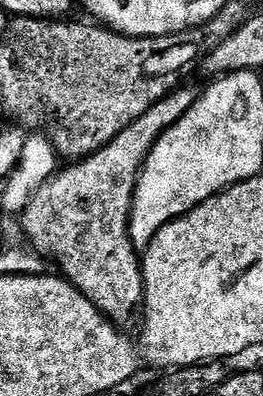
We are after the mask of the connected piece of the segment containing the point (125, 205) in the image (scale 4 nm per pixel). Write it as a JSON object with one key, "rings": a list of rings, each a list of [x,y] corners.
{"rings":[[[184,83],[172,93],[167,93],[165,99],[153,103],[141,119],[133,119],[121,135],[117,135],[105,147],[101,147],[92,153],[90,157],[76,160],[68,169],[60,168],[27,200],[23,208],[21,220],[23,220],[23,233],[32,249],[44,258],[53,260],[59,264],[58,272],[66,280],[70,281],[76,289],[82,291],[85,299],[97,307],[107,320],[118,325],[120,330],[130,330],[130,325],[140,320],[143,308],[143,266],[137,246],[131,241],[131,195],[135,187],[135,179],[144,158],[148,156],[152,146],[161,139],[163,132],[173,123],[180,121],[197,103],[201,92],[200,86]]]}

